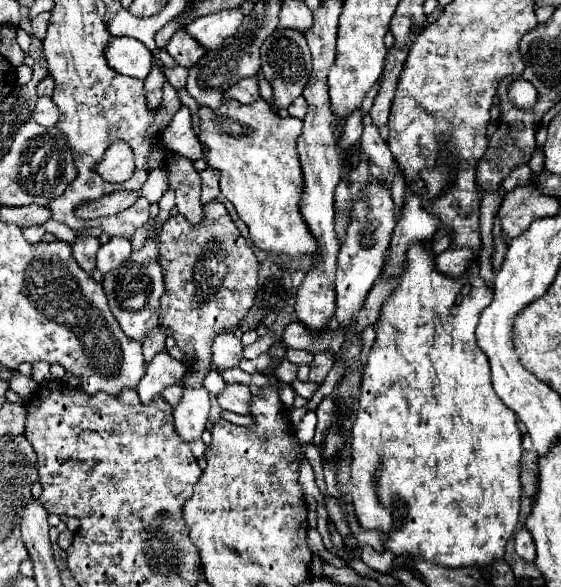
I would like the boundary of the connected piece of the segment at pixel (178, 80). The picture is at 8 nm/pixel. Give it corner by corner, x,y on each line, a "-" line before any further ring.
163,66
163,72
165,72
167,82
171,82
171,86
173,86
177,92
179,92
181,88
185,88
185,84
187,84
187,70
185,70
183,66
175,66
173,70
169,70
169,68

